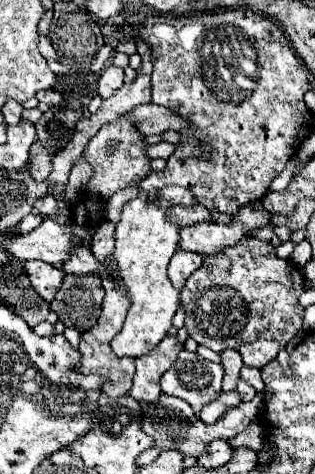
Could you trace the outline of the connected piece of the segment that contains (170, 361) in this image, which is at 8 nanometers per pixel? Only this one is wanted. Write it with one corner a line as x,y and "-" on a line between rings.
167,336
159,342
159,346
155,346
155,350
151,350
151,354
135,359
133,388
127,394
139,402
157,402
161,394
161,374
175,364
179,350
181,346
177,346
177,338

